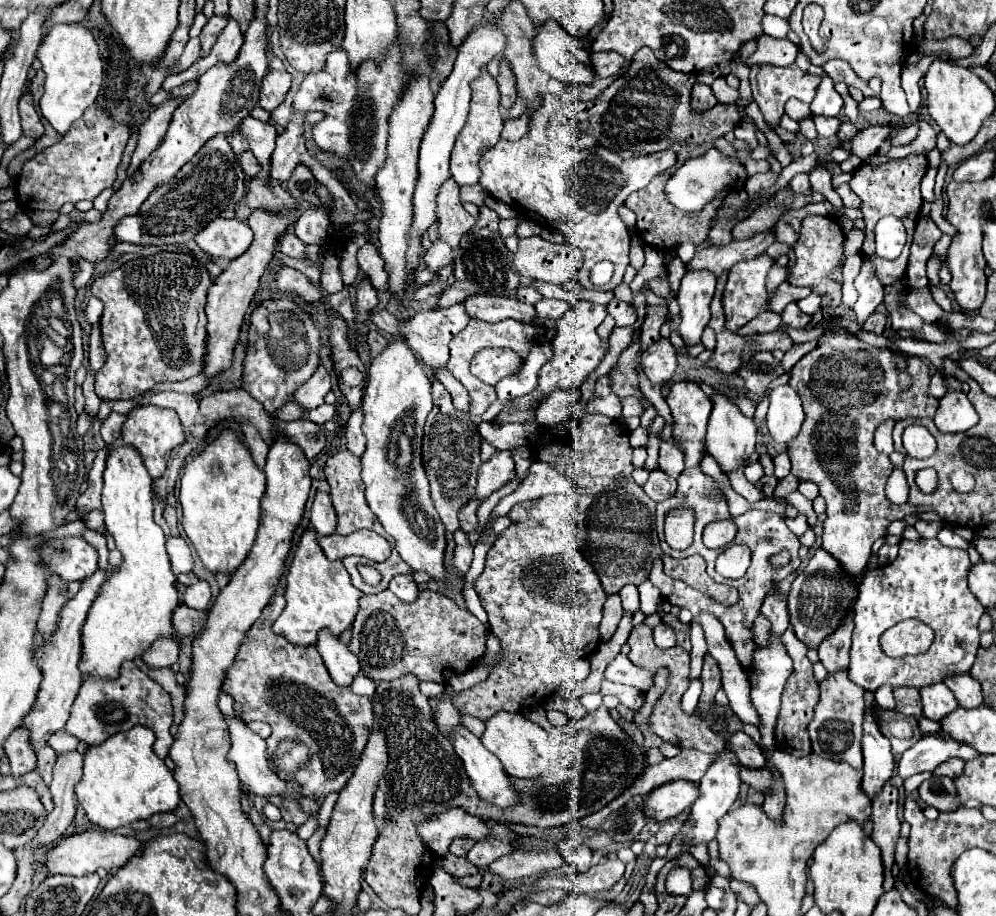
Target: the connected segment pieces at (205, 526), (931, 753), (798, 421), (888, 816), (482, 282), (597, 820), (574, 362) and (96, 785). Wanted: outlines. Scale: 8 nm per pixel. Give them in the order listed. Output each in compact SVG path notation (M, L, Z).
M220 430L198 456L186 460L180 476L182 526L208 570L228 570L232 574L246 558L256 540L264 488L264 472L256 466L242 436L234 430Z
M940 732L938 736L922 736L918 744L902 754L902 760L898 764L898 776L906 780L920 772L932 772L938 764L954 756L962 760L974 760L978 758L978 752L966 744L958 744L946 732Z
M790 384L776 386L770 392L770 408L766 422L772 438L780 444L788 444L800 432L800 426L804 422L802 402L798 392Z
M886 784L882 790L882 796L876 796L872 800L872 840L880 846L882 850L882 860L884 860L884 890L892 890L894 886L894 876L892 876L892 866L894 866L894 850L896 842L900 838L900 820L896 816L898 812L898 790Z
M488 206L480 208L480 216L476 220L476 224L472 226L472 230L468 234L464 234L462 238L462 252L456 254L454 258L454 276L456 282L442 292L442 296L438 298L436 308L448 308L454 306L458 302L462 302L468 294L496 294L496 296L510 296L514 294L514 290L518 288L518 274L512 268L510 262L510 252L498 232L498 214L494 210L490 210Z
M682 748L682 752L680 752L678 756L666 758L666 760L662 760L660 764L654 764L654 766L644 768L644 772L642 772L618 798L614 798L610 804L606 804L604 810L598 810L598 812L594 812L592 816L586 816L580 824L582 824L582 826L598 826L598 824L602 824L604 818L608 818L610 814L620 812L620 810L626 806L628 800L632 800L634 796L646 796L646 794L650 794L650 792L652 792L656 786L660 786L660 784L666 784L666 782L672 782L672 780L688 780L688 782L698 784L698 782L702 780L702 776L706 774L706 770L712 766L714 760L716 760L716 754L704 754L704 752L698 752L698 750L692 750L692 748Z
M578 300L562 314L562 318L556 324L556 336L552 340L554 354L552 354L550 362L546 362L544 368L540 370L540 382L536 388L538 394L528 394L528 396L516 398L518 408L530 408L530 404L534 400L546 398L556 388L580 388L582 386L586 376L598 366L604 352L608 350L608 342L602 342L598 338L596 326L598 324L596 324L596 304L594 302Z
M134 726L126 734L118 732L98 746L88 746L84 754L84 774L76 784L76 796L88 820L104 830L130 826L136 820L148 820L158 812L172 812L180 802L178 782L166 764L152 752L154 732L146 726Z

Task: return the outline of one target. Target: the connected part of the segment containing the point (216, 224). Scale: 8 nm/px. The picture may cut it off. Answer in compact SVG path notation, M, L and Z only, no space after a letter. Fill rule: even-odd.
M216 218L202 232L198 232L194 240L212 258L234 260L246 252L252 236L254 234L246 222L240 222L236 218Z

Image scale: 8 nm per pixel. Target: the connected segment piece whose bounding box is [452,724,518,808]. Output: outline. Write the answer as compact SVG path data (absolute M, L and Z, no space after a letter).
M458 724L454 728L452 744L456 754L462 758L464 768L478 796L498 804L502 808L518 804L518 794L510 786L510 776L502 768L500 760L484 748L478 736L474 736L466 726Z

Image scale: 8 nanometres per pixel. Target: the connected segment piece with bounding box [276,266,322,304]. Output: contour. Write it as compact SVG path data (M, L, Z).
M288 266L280 268L276 282L278 282L280 292L298 294L298 296L302 296L306 302L310 302L310 304L312 304L312 302L318 302L318 300L322 298L320 292L318 292L312 284L308 284L308 278L306 278L302 272L294 270L294 268L288 268Z

